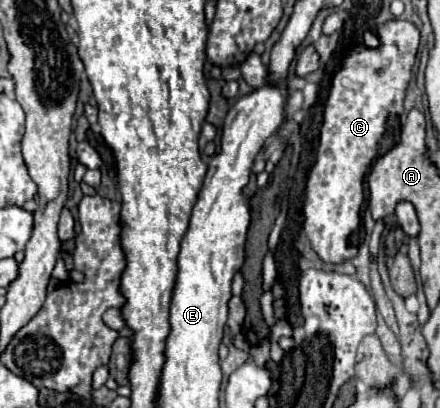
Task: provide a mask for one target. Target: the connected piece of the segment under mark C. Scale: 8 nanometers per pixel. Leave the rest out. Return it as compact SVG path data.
M391 19L377 27L375 33L381 45L377 49L355 45L333 77L333 87L325 103L317 159L307 177L303 229L323 263L339 265L359 253L359 247L351 243L351 235L361 225L359 213L365 201L363 177L377 155L387 117L391 113L403 113L403 99L419 49L421 31L411 21Z

